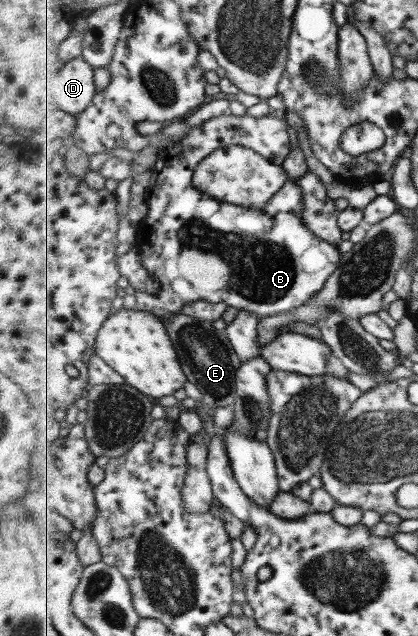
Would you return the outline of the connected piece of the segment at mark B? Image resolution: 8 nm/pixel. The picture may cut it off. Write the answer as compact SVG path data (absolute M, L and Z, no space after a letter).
M229 113L191 128L178 143L167 145L164 161L160 161L154 169L156 179L147 189L148 216L138 223L135 246L141 253L144 267L152 279L160 282L161 287L154 295L136 291L135 310L148 311L162 319L168 313L181 315L187 303L202 300L224 302L238 310L252 311L258 319L264 319L306 306L327 285L328 278L339 269L342 253L337 245L320 239L306 227L302 219L304 204L301 188L292 179L288 179L288 183L262 210L221 201L198 191L193 184L196 168L216 150L228 146L249 147L282 166L291 152L290 145L288 124L282 119L269 115L259 119L252 115L236 117Z

